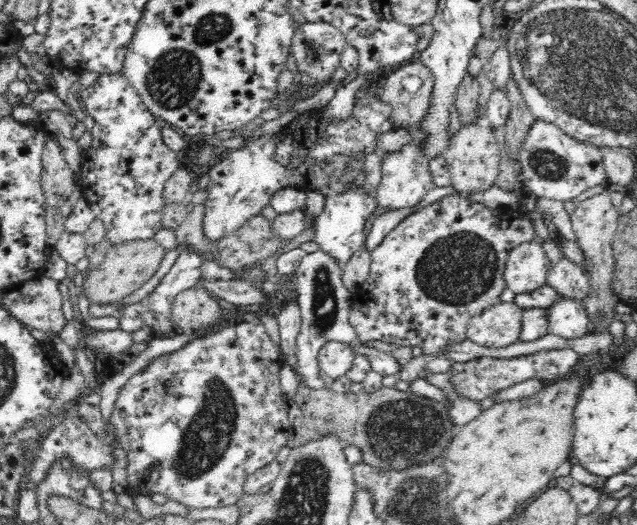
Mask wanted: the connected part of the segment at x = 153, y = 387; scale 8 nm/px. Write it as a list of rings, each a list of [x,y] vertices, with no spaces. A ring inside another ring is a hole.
[[[256,317],[256,319],[250,322],[243,321],[235,326],[224,327],[218,332],[198,334],[198,337],[190,339],[176,351],[152,359],[148,367],[132,375],[120,389],[113,410],[109,418],[106,419],[106,425],[112,426],[112,435],[109,434],[109,427],[104,429],[102,435],[94,433],[89,427],[86,427],[84,423],[78,423],[78,427],[74,427],[74,425],[72,425],[72,419],[64,415],[62,421],[59,419],[59,421],[56,421],[54,427],[50,427],[47,431],[44,431],[44,438],[40,439],[36,455],[33,456],[32,461],[28,463],[26,477],[32,479],[34,483],[40,483],[42,477],[44,477],[44,473],[46,473],[46,471],[52,467],[52,463],[58,461],[60,457],[69,457],[77,467],[87,469],[90,472],[104,468],[106,468],[106,470],[110,468],[110,472],[112,472],[112,467],[115,463],[114,451],[116,448],[120,447],[126,452],[125,458],[127,460],[125,466],[126,486],[124,486],[124,489],[126,493],[128,492],[132,497],[136,497],[138,494],[147,494],[151,496],[154,493],[161,493],[167,496],[168,499],[186,506],[187,509],[192,509],[194,507],[199,509],[206,509],[208,507],[228,507],[238,504],[240,498],[244,495],[244,483],[246,483],[248,475],[254,473],[254,471],[258,471],[258,469],[262,469],[262,467],[266,467],[268,463],[272,463],[272,461],[276,460],[278,451],[280,451],[283,446],[286,447],[288,442],[291,442],[295,430],[288,422],[288,415],[286,414],[286,411],[288,411],[288,404],[285,396],[280,390],[280,379],[278,378],[278,373],[280,373],[280,369],[282,369],[284,363],[283,353],[274,345],[266,331],[267,329],[262,320]]]

